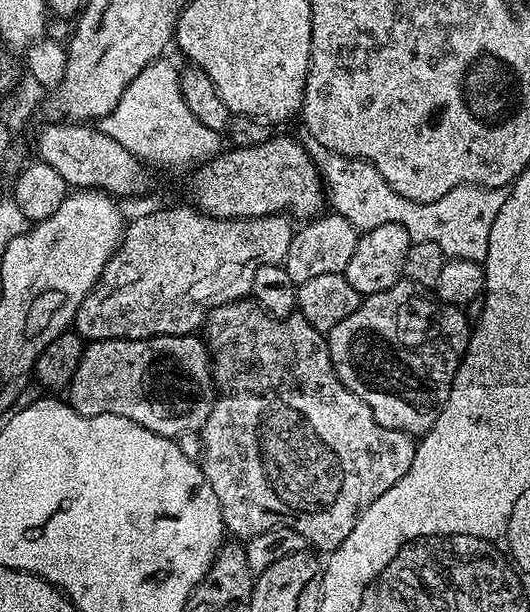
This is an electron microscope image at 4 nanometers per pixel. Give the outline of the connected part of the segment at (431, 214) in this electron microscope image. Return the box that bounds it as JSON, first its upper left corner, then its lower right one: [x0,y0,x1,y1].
[307,142,509,264]

